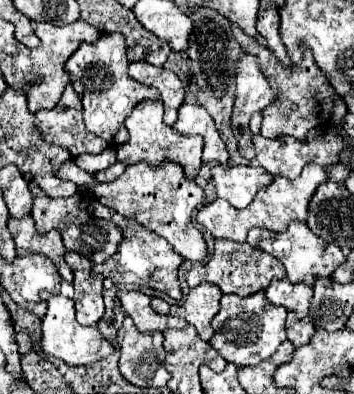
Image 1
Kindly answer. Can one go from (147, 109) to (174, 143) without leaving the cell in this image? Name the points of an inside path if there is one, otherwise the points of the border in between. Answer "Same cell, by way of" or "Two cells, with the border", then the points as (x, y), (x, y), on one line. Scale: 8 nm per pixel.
Same cell, by way of (158, 129)

